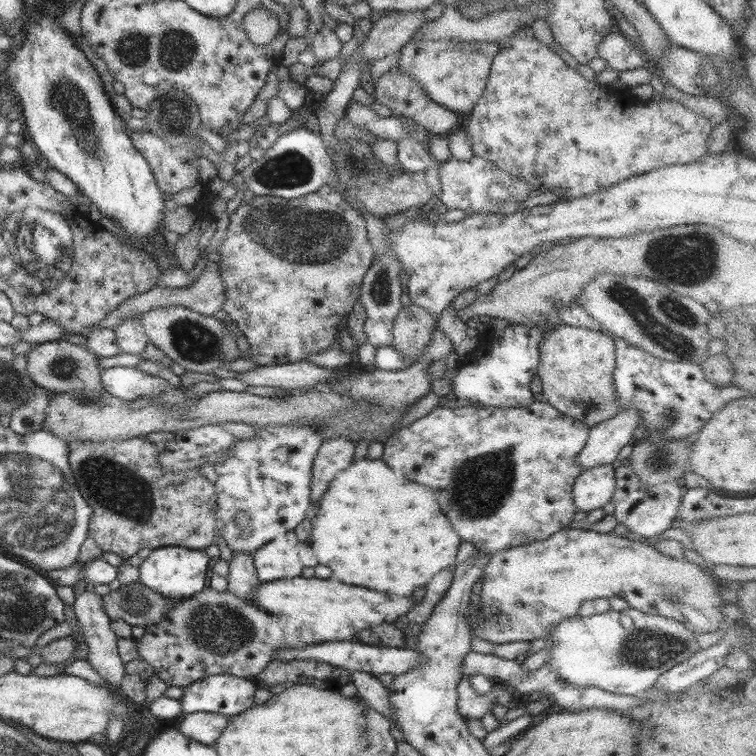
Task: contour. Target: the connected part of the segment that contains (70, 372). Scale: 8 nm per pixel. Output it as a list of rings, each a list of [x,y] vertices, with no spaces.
[[[66,339],[36,343],[31,346],[30,352],[25,357],[30,380],[51,394],[60,394],[76,389],[96,391],[97,394],[105,391],[101,381],[103,369],[98,364],[98,357],[90,350],[72,344]]]

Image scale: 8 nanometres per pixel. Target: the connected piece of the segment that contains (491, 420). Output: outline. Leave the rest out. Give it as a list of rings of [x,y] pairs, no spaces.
[[[536,400],[522,408],[496,408],[495,406],[485,405],[460,406],[456,408],[438,406],[424,418],[419,418],[416,422],[401,428],[398,432],[389,436],[384,442],[385,447],[381,458],[396,474],[402,474],[406,478],[414,478],[418,484],[430,486],[438,494],[438,502],[442,506],[442,512],[450,518],[454,530],[464,540],[464,544],[472,544],[479,552],[493,556],[493,554],[504,552],[515,546],[530,545],[534,542],[544,541],[550,536],[557,534],[558,531],[568,528],[568,525],[574,521],[574,514],[578,513],[579,510],[572,502],[572,488],[583,472],[580,465],[574,462],[574,459],[578,457],[578,454],[586,446],[590,429],[586,423],[558,412],[551,404]]]

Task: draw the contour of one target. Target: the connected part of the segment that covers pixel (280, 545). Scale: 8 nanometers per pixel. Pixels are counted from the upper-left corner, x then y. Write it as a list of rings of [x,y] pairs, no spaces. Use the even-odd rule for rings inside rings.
[[[289,531],[254,551],[258,580],[265,583],[302,576],[304,565],[298,557],[300,545],[295,532]]]

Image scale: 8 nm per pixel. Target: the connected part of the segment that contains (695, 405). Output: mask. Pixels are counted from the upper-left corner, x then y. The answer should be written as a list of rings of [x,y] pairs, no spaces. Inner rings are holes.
[[[617,337],[614,380],[621,410],[634,407],[641,416],[635,440],[653,432],[661,432],[667,439],[695,438],[712,414],[725,404],[752,396],[751,392],[732,384],[719,387],[708,382],[698,363],[662,360]]]

